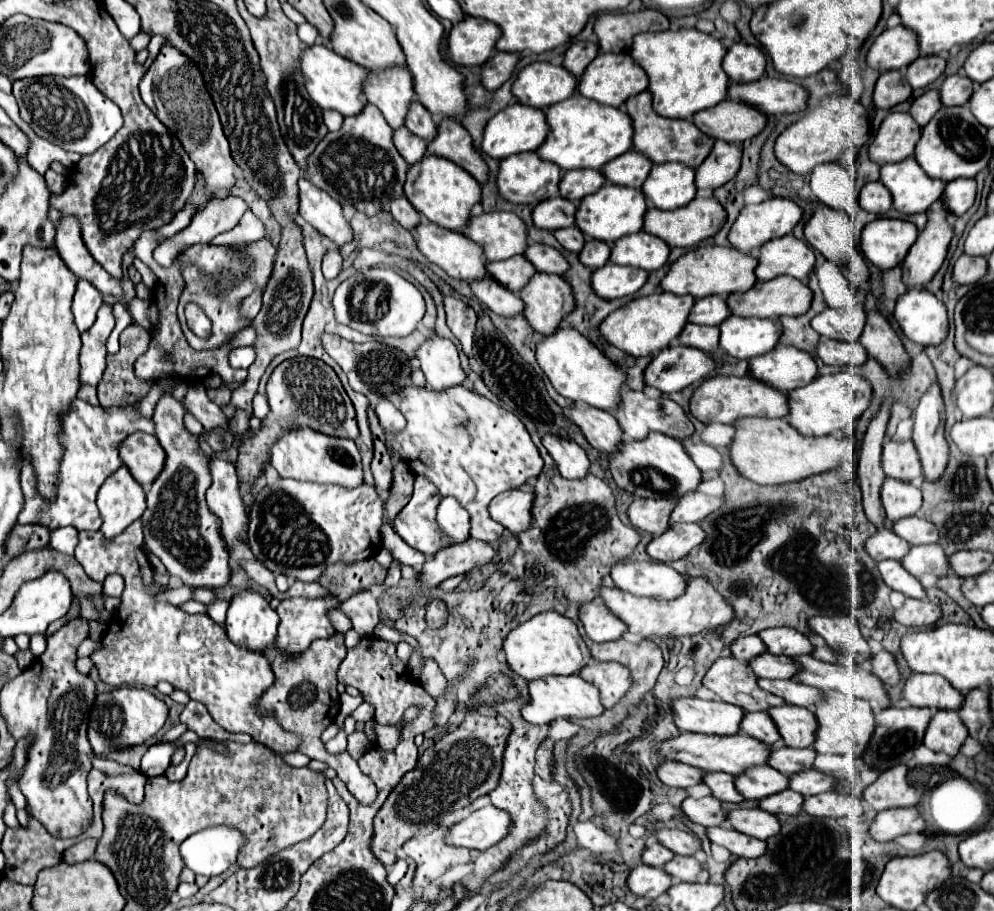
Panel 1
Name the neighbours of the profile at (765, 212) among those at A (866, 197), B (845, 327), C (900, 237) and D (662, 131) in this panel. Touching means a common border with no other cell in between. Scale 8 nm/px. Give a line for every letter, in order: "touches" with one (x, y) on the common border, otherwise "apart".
A: apart
B: apart
C: apart
D: apart

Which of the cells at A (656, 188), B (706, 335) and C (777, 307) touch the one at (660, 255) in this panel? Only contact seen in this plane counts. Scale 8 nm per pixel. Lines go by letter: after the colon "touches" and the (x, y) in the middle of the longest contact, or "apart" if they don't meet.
A: apart
B: apart
C: apart

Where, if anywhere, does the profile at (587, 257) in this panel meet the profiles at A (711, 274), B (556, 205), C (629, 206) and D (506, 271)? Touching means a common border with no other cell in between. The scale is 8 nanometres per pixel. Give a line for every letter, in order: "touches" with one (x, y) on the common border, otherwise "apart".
A: apart
B: apart
C: touches (600, 240)
D: apart

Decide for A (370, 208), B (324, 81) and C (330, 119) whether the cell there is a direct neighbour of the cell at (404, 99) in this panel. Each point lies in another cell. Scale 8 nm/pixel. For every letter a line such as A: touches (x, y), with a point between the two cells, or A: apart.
A: touches (381, 113)
B: touches (362, 86)
C: apart

